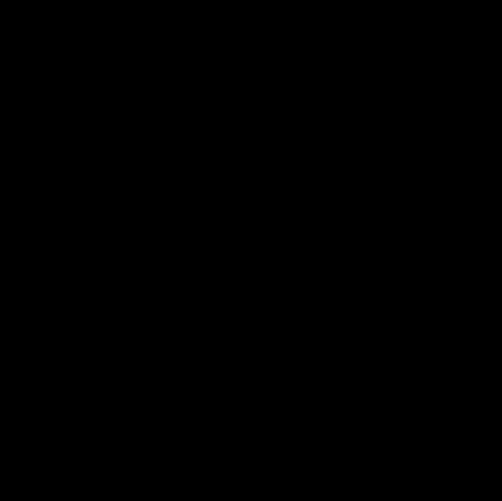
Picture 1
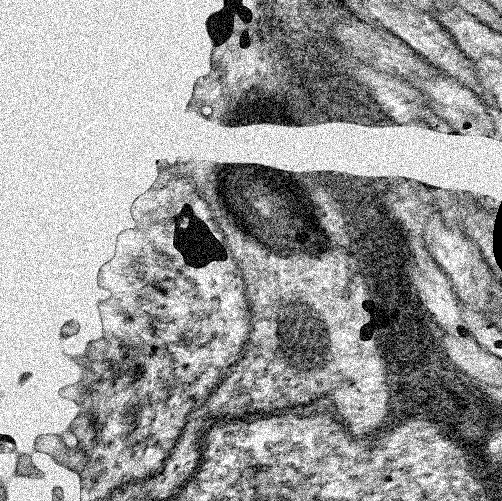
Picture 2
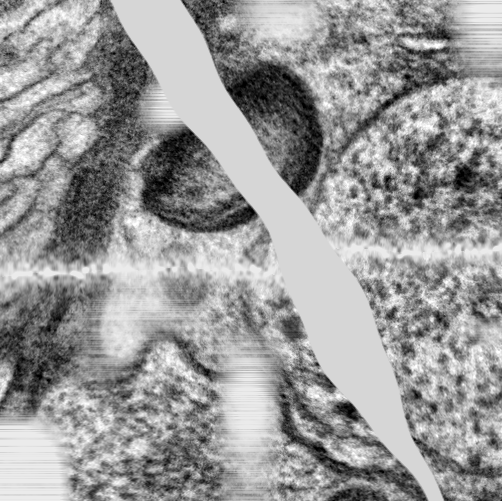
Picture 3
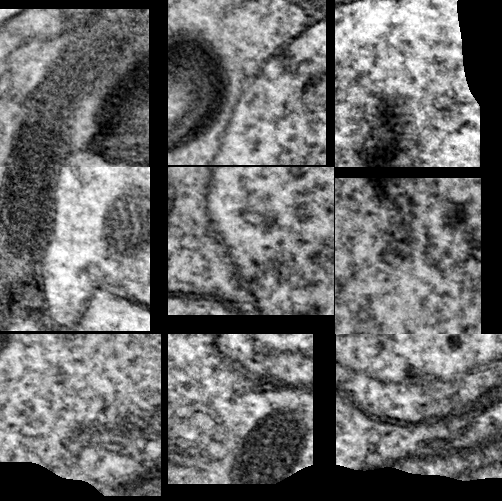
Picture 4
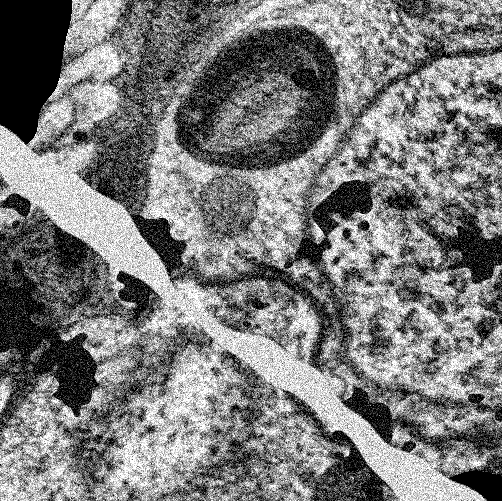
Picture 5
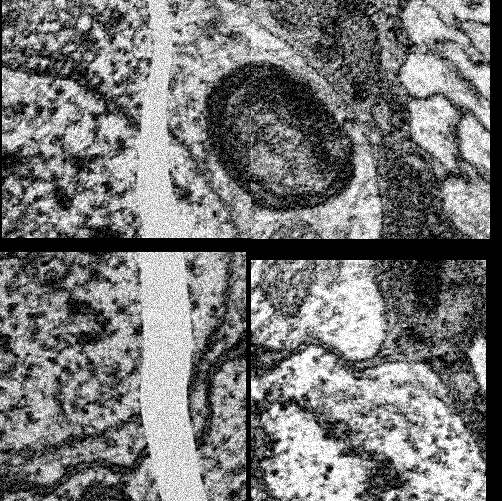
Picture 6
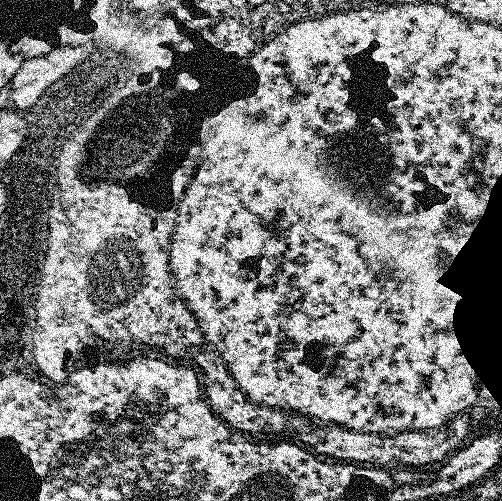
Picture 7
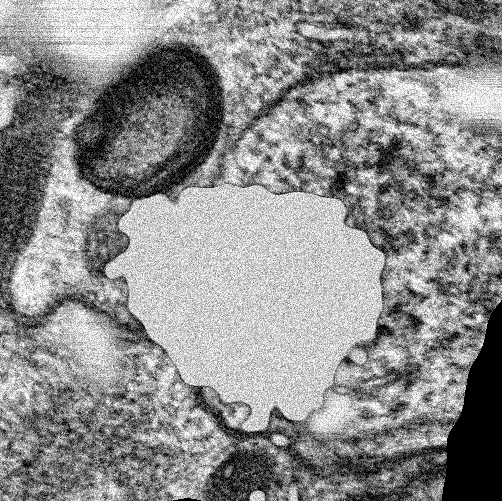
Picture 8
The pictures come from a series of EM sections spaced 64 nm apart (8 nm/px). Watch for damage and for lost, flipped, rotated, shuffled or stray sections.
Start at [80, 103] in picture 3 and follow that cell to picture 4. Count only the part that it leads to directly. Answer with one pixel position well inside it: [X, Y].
[44, 19]

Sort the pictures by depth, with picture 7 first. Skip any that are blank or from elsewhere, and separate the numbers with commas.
7, 2, 4, 3, 8, 6, 5

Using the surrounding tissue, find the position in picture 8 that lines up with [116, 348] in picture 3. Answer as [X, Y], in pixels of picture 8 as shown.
[25, 305]

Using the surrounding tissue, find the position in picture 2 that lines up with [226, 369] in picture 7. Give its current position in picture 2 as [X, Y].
[184, 434]

